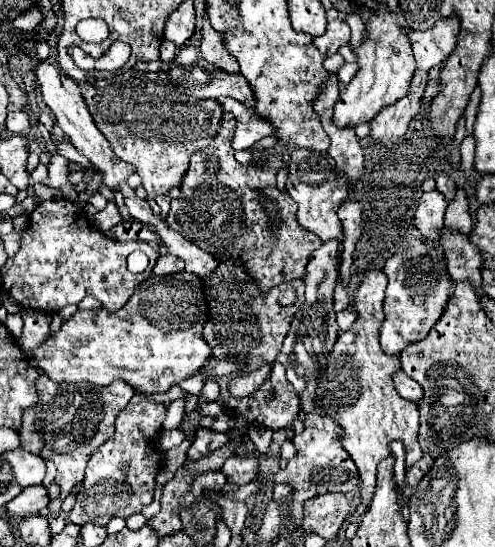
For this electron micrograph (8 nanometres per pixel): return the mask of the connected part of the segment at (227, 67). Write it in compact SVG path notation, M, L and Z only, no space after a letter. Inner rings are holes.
M205 16L203 20L203 28L201 28L201 34L203 34L203 40L201 40L201 56L205 58L205 62L217 66L221 72L227 72L227 74L237 74L237 64L233 62L233 58L229 58L229 54L223 52L223 46L221 46L221 34L217 34L213 28L209 28L209 20Z

